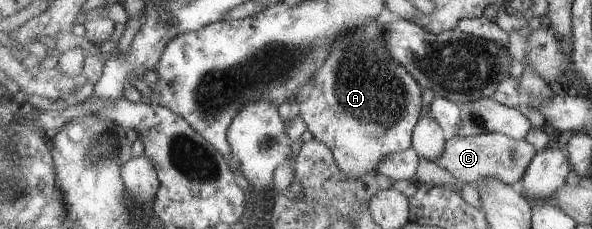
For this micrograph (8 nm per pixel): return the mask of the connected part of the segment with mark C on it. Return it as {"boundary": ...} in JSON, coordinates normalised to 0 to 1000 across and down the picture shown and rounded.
{"boundary":[[[816,581],[807,598],[758,598],[750,668],[736,712],[760,747],[777,790],[801,799],[814,773],[838,773],[851,799],[873,812],[905,686],[905,642],[887,611],[873,611],[850,581]]]}

